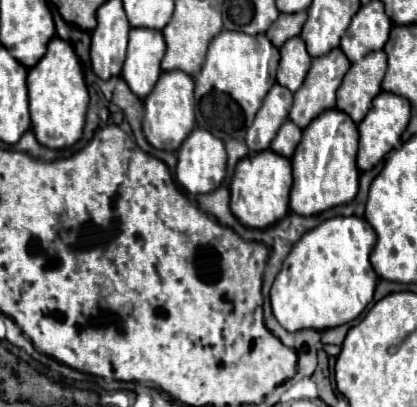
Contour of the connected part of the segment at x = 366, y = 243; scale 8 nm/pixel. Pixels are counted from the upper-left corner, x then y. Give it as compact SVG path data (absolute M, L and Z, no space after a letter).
M334 216L330 220L324 220L314 230L308 230L294 244L270 290L272 312L280 322L280 326L284 326L290 332L302 328L312 328L320 332L356 320L364 312L364 308L372 302L374 288L378 282L378 276L370 264L370 252L374 244L376 244L376 234L372 226L358 216Z

